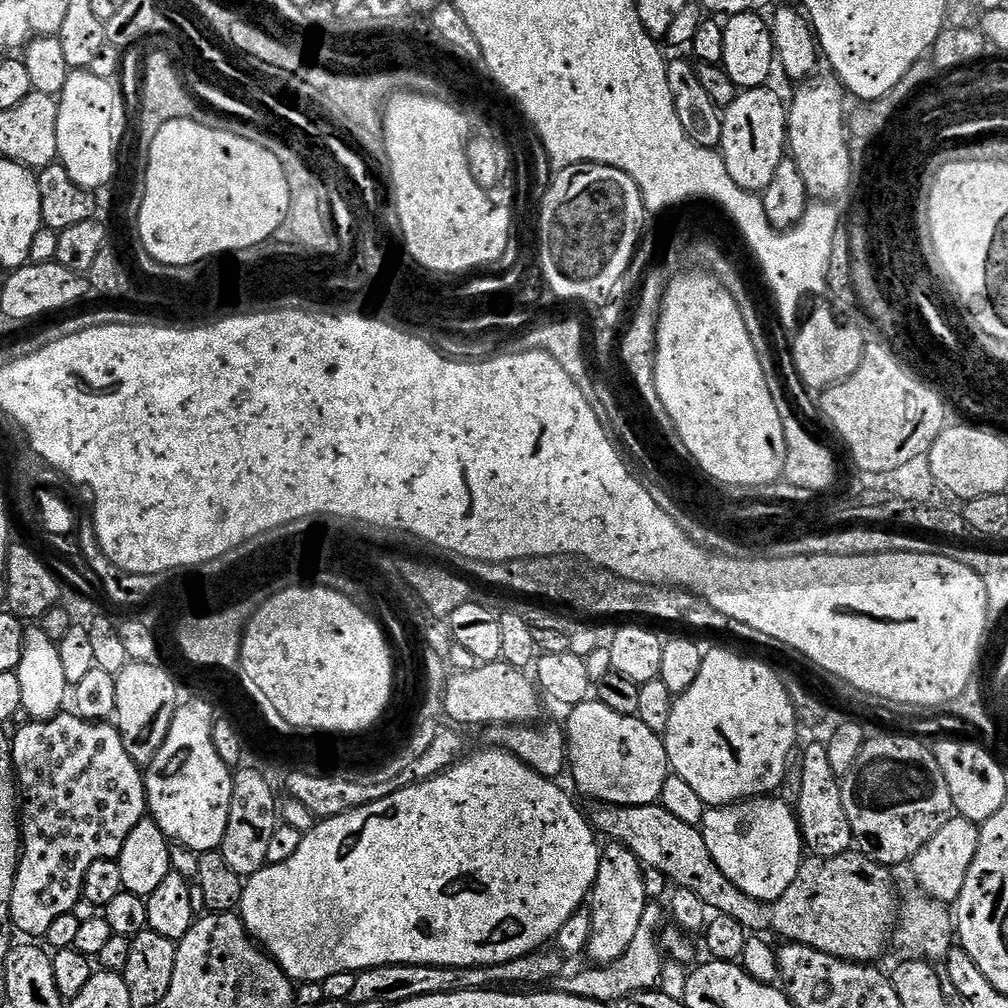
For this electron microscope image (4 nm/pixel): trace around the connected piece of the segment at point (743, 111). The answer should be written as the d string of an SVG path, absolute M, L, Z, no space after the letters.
M772 86L750 88L741 91L735 102L722 112L722 138L718 149L726 162L726 170L730 170L730 178L742 186L747 192L763 193L766 186L774 179L774 172L786 158L788 146L788 110L786 100L783 100Z

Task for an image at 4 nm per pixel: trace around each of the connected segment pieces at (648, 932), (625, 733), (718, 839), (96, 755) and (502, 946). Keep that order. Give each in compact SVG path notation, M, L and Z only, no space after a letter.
M650 902L642 914L642 926L638 926L638 934L634 934L634 942L630 942L630 950L618 958L618 962L605 964L603 966L589 967L589 972L576 972L565 974L554 978L550 982L553 992L565 992L578 998L597 1000L602 1006L615 1005L617 1001L625 1000L627 996L636 992L644 992L648 989L655 989L664 972L666 957L662 951L662 944L658 937L666 924L666 912L660 909L661 905Z
M589 698L575 705L566 727L566 760L572 780L601 805L642 806L659 801L662 786L670 774L664 741L634 716L614 714L610 706Z
M753 798L723 808L709 807L702 831L722 874L750 898L763 902L786 893L806 852L794 808L779 798Z
M64 715L27 722L10 740L12 767L22 797L22 847L14 894L10 898L10 918L13 929L17 933L25 932L28 938L44 938L56 918L74 910L84 894L86 870L90 870L95 860L117 859L126 838L130 838L130 830L148 812L144 772L126 754L122 734L115 723Z
M500 746L495 747L496 748L488 748L485 752L476 752L473 756L465 755L463 758L457 759L456 763L453 764L451 768L447 768L446 771L430 777L429 780L409 783L409 788L400 788L397 792L396 789L389 791L388 795L383 796L381 800L375 800L361 808L343 812L340 816L329 816L321 819L312 831L304 833L304 841L302 842L302 846L298 846L298 854L294 854L294 858L286 858L286 862L268 864L262 870L255 872L253 876L247 877L244 893L240 899L238 915L240 919L243 920L249 936L252 937L253 941L259 942L262 945L263 951L267 952L268 955L279 964L281 970L283 970L293 982L322 982L326 978L330 978L330 974L364 972L368 968L377 968L378 966L386 966L387 964L433 964L439 968L486 968L490 964L505 964L514 958L526 955L527 952L535 952L543 949L545 945L547 945L544 944L547 940L548 943L555 941L557 934L562 930L562 926L566 926L566 922L570 922L570 918L573 914L580 908L585 907L586 901L589 899L594 882L598 878L598 866L600 865L602 844L599 844L601 841L598 839L589 817L585 815L585 813L584 816L580 813L579 806L556 785L559 783L557 783L555 779L538 774L533 768L523 764L513 752L507 751Z

